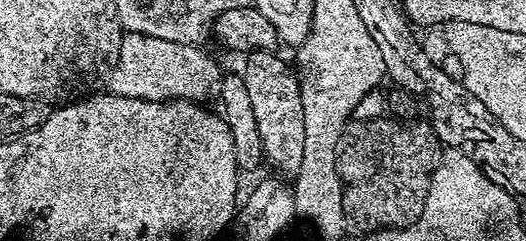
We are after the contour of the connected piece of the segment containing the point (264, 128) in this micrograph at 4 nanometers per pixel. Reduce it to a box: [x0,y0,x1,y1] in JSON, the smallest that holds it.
[240,50,304,177]

